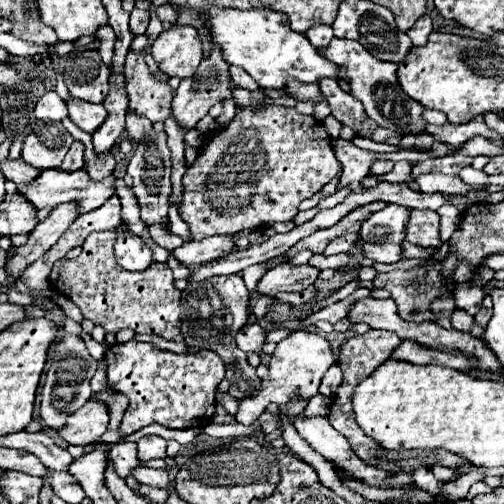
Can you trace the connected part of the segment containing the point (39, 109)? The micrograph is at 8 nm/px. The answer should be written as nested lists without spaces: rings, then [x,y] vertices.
[[[48,91],[40,97],[40,101],[34,107],[36,119],[48,119],[48,121],[62,121],[66,113],[66,103],[58,97],[56,91]]]

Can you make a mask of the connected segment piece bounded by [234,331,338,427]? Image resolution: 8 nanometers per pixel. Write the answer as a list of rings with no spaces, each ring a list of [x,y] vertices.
[[[292,331],[292,333],[288,333],[288,337],[282,339],[276,345],[276,351],[272,353],[270,373],[268,373],[268,379],[262,381],[262,387],[260,387],[258,395],[240,401],[240,407],[238,407],[236,415],[234,415],[236,421],[248,427],[260,417],[260,413],[266,409],[268,403],[284,405],[290,399],[294,399],[296,395],[302,395],[304,399],[310,399],[312,395],[318,393],[322,375],[336,361],[338,359],[332,355],[330,343],[326,339],[322,339],[322,337],[318,337],[316,333],[308,333],[308,331]]]

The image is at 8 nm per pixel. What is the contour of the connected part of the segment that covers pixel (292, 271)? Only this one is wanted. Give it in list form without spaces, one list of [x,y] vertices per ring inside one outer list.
[[[282,263],[266,271],[266,275],[258,281],[260,295],[276,295],[280,291],[304,291],[306,287],[314,285],[318,279],[320,269],[312,265],[290,265]]]

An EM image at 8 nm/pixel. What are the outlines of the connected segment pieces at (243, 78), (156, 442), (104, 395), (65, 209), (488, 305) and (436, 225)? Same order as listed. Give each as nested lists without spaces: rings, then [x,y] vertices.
[[[230,67],[230,77],[242,89],[248,89],[248,91],[258,91],[260,89],[258,83],[244,69],[240,69],[240,67]]]
[[[156,435],[142,437],[138,441],[138,459],[140,461],[150,461],[156,457],[166,457],[166,441]]]
[[[102,391],[102,393],[94,393],[92,397],[104,401],[108,405],[108,411],[110,411],[110,425],[108,429],[118,429],[120,427],[120,421],[122,421],[122,415],[124,415],[124,409],[128,407],[128,397],[118,393],[118,391]]]
[[[60,203],[52,209],[46,221],[38,223],[36,229],[30,233],[30,239],[26,245],[16,247],[16,253],[6,263],[6,271],[14,277],[20,277],[20,271],[26,267],[26,263],[36,261],[42,257],[58,239],[60,235],[72,225],[72,221],[78,217],[78,205],[76,203]]]
[[[486,295],[486,297],[484,297],[484,305],[482,305],[482,309],[476,313],[476,323],[482,325],[482,327],[486,327],[490,317],[492,317],[492,299],[490,299],[490,295]]]
[[[410,211],[406,241],[420,247],[440,247],[440,215],[436,211]]]

